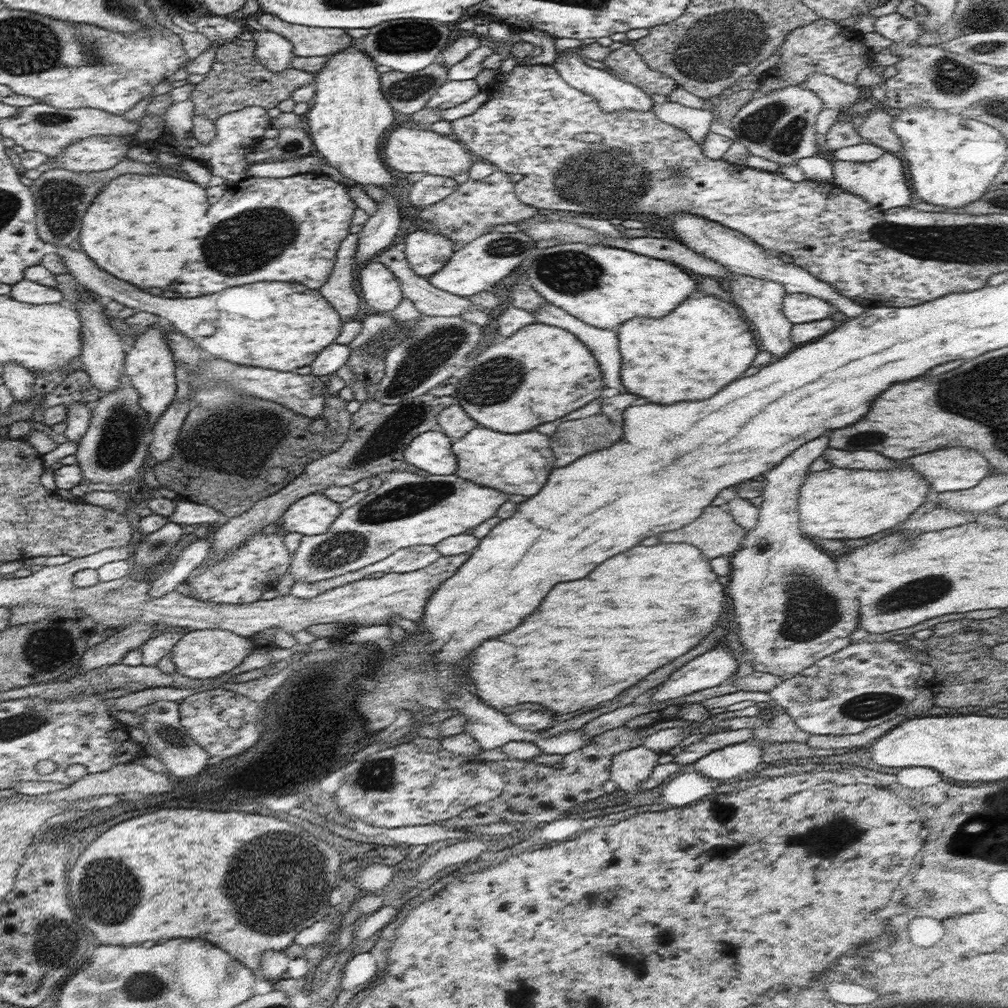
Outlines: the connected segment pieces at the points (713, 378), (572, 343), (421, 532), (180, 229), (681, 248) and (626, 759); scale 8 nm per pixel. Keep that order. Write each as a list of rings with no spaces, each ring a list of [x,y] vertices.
[[[714,296],[688,298],[670,316],[660,320],[634,318],[620,326],[620,354],[622,354],[621,380],[627,392],[648,398],[656,404],[676,404],[680,400],[706,400],[720,392],[726,384],[740,378],[761,347],[752,339],[752,327],[733,303]]]
[[[532,323],[502,340],[481,352],[466,376],[458,380],[456,402],[478,424],[518,434],[562,418],[601,396],[602,370],[592,352],[572,332]]]
[[[389,473],[374,493],[343,510],[326,532],[303,536],[288,571],[295,582],[314,583],[360,570],[407,546],[438,544],[449,536],[471,532],[478,524],[496,517],[496,510],[506,498],[508,494],[500,490],[482,488],[456,474],[444,477]]]
[[[126,174],[106,186],[86,209],[79,234],[80,246],[102,270],[110,272],[112,276],[145,291],[150,288],[161,288],[164,291],[171,289],[178,274],[188,266],[188,254],[194,254],[194,248],[198,248],[198,224],[206,210],[208,202],[205,188],[195,182],[174,176]]]
[[[606,238],[606,246],[610,248],[624,248],[624,250],[632,250],[638,254],[646,254],[658,260],[668,260],[674,262],[683,268],[689,268],[693,272],[702,274],[704,276],[720,276],[731,280],[730,272],[721,264],[706,258],[705,256],[698,255],[690,248],[687,248],[684,243],[678,239],[671,238]]]
[[[644,745],[624,750],[612,759],[611,778],[618,788],[632,792],[641,790],[640,782],[648,780],[653,768],[658,764],[660,754]]]

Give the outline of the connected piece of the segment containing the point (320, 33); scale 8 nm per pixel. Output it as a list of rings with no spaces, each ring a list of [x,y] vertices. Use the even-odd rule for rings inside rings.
[[[267,13],[260,14],[257,19],[268,31],[284,36],[292,44],[293,53],[296,56],[329,56],[356,42],[342,28],[319,28],[292,24]]]

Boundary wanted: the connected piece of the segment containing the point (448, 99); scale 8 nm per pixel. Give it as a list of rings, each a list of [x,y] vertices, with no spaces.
[[[474,79],[472,80],[448,80],[437,90],[437,93],[428,100],[426,108],[438,108],[447,110],[471,100],[481,91]]]

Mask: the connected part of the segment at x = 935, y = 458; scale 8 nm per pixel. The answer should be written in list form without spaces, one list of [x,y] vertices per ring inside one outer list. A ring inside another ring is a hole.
[[[962,446],[912,456],[908,462],[928,481],[933,493],[966,490],[992,474],[982,454]]]

